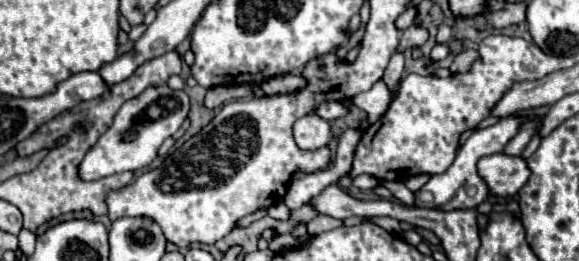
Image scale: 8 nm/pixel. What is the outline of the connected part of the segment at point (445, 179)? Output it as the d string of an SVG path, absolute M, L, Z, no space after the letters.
M504 117L494 127L484 127L484 129L474 131L466 139L466 143L460 147L460 151L458 151L454 163L448 167L448 171L444 171L440 175L430 175L430 179L422 187L428 193L432 193L430 207L440 209L440 211L452 211L452 209L474 209L480 203L484 203L488 199L488 187L484 185L484 181L480 181L480 175L476 173L476 163L478 163L478 159L482 159L486 155L500 153L504 149L504 145L516 135L522 121L524 121L522 117Z

